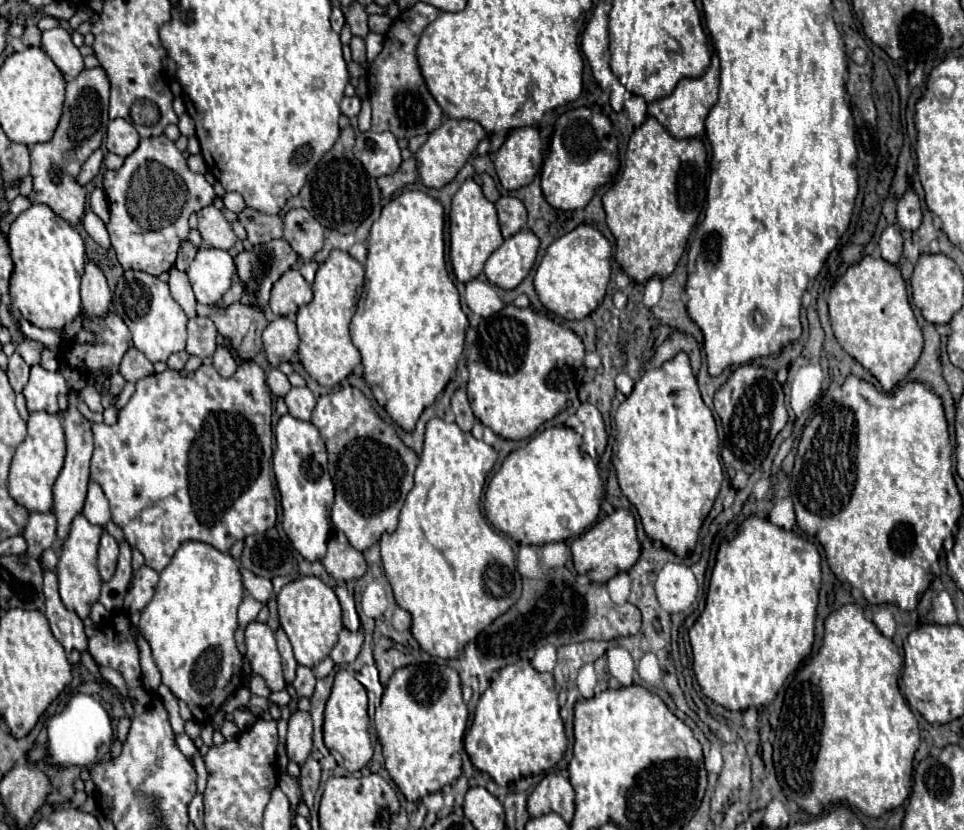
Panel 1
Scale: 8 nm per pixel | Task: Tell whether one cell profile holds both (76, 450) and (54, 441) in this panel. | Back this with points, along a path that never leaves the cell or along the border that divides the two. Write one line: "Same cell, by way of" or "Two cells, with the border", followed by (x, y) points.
Two cells, with the border (52, 511), (52, 489), (63, 469), (66, 456), (66, 440), (62, 425), (62, 415)

